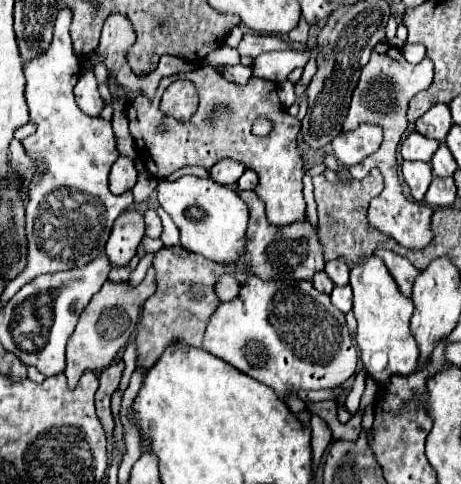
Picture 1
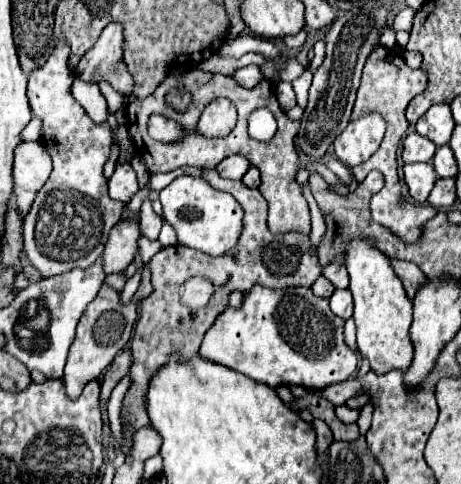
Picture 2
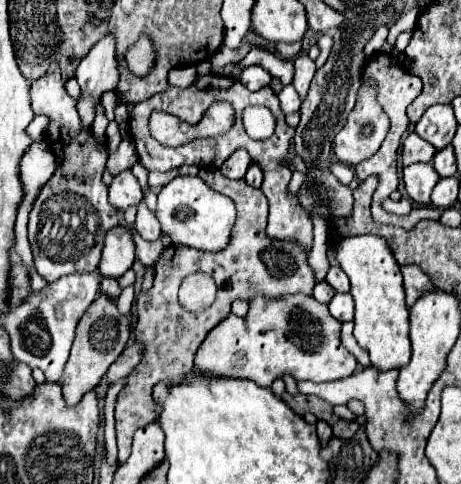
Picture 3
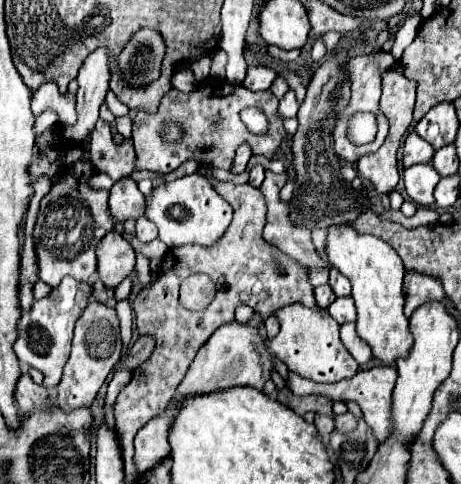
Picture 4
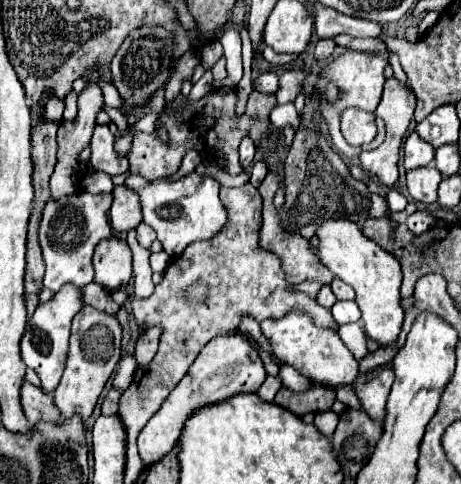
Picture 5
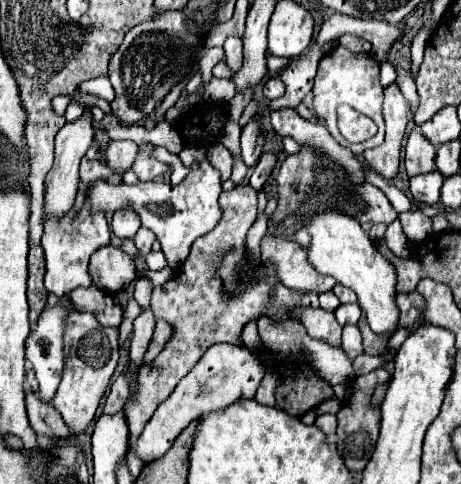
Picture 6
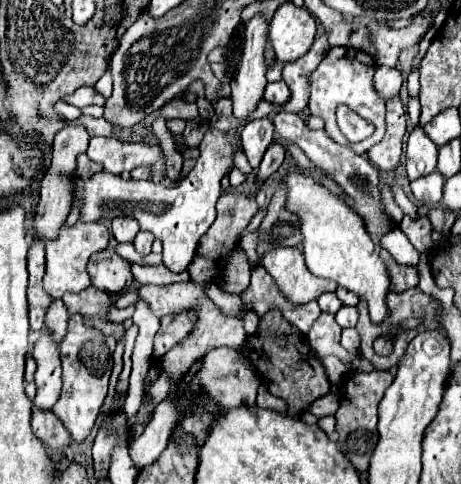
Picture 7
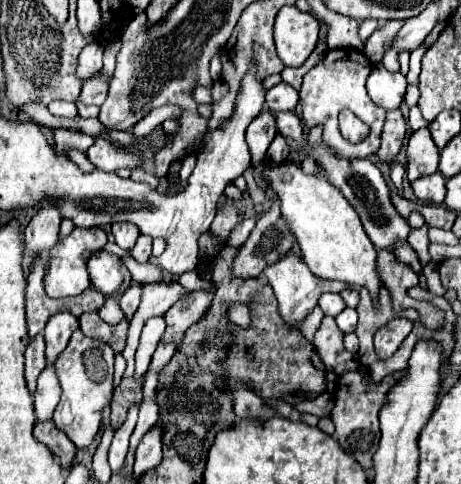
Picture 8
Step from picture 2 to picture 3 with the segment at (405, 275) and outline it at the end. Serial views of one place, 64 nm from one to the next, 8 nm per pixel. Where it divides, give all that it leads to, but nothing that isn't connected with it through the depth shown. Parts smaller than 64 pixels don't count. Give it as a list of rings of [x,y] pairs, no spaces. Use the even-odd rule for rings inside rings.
[[[414,264],[402,266],[402,274],[404,274],[404,290],[406,290],[406,306],[408,308],[412,308],[414,302],[424,292],[432,292],[434,290],[434,284],[430,282],[430,278],[420,268],[416,268]],[[424,288],[428,288],[428,290],[424,290]]]

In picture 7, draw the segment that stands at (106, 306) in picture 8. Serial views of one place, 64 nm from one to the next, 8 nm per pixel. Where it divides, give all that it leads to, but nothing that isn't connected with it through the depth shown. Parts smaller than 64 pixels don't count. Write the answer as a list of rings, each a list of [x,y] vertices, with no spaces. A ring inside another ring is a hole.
[[[114,304],[110,306],[110,310],[108,310],[108,314],[106,314],[106,318],[110,320],[110,322],[124,322],[126,318],[130,318],[134,314],[134,306],[130,306],[130,308],[124,308],[124,310],[118,310]]]

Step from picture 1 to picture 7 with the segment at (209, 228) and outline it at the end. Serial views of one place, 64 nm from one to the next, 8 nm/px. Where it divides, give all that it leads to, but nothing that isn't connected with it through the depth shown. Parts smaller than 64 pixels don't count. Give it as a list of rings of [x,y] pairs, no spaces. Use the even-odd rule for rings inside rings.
[[[238,126],[234,130],[236,134],[232,136],[230,132],[220,132],[216,128],[210,128],[204,136],[204,140],[200,142],[198,150],[200,156],[196,160],[196,166],[192,168],[192,172],[174,188],[166,188],[166,186],[158,186],[154,182],[148,180],[122,180],[120,176],[108,174],[108,172],[96,172],[94,176],[90,176],[88,180],[82,178],[74,178],[72,182],[72,206],[80,206],[80,222],[110,222],[118,216],[130,216],[134,220],[138,220],[140,230],[148,230],[152,232],[156,238],[162,240],[164,244],[164,254],[162,254],[162,264],[172,270],[172,272],[184,272],[188,268],[188,264],[192,262],[192,252],[196,252],[198,248],[198,240],[200,236],[212,226],[214,218],[216,218],[216,200],[222,194],[220,182],[224,176],[228,176],[234,170],[234,158],[236,152],[242,152],[242,140],[240,140],[240,132],[242,126]]]

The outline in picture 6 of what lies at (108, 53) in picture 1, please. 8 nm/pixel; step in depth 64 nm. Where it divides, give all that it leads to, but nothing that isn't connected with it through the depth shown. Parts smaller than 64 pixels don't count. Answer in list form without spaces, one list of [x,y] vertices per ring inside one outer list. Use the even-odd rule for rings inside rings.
[[[86,110],[82,114],[82,118],[78,118],[76,122],[66,122],[66,126],[56,134],[56,150],[54,150],[54,166],[50,168],[50,172],[46,174],[44,180],[44,220],[48,218],[62,218],[70,212],[76,192],[78,192],[78,164],[80,158],[86,154],[86,150],[90,148],[90,142],[94,138],[94,130],[92,130],[92,114],[90,110]]]

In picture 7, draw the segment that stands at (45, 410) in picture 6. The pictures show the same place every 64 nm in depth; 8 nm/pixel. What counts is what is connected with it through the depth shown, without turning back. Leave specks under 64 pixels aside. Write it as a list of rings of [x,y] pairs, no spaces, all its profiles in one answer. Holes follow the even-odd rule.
[[[32,410],[32,430],[38,440],[46,442],[54,452],[62,452],[66,446],[72,444],[72,438],[68,436],[68,430],[56,420],[52,412],[36,412]]]

